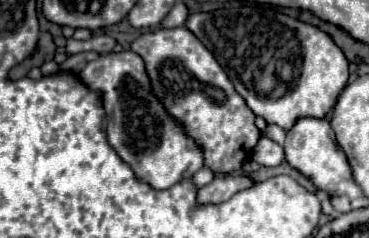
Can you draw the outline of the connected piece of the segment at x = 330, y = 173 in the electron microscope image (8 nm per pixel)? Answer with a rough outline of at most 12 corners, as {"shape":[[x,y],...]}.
{"shape":[[299,119],[285,159],[317,191],[343,195],[351,165],[327,119]]}

